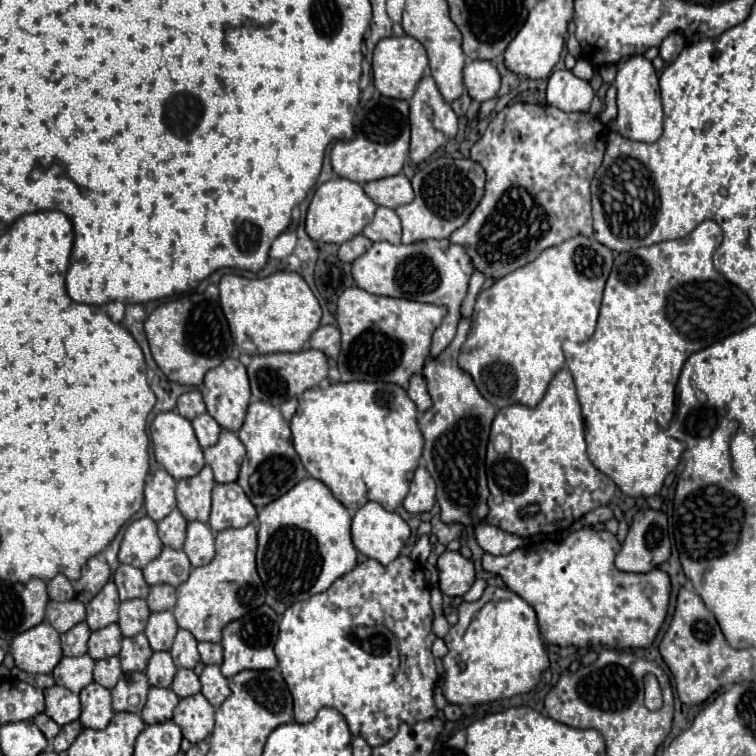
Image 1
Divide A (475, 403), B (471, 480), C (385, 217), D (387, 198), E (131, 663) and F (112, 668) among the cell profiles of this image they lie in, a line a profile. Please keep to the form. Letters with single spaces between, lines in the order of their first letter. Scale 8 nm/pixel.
A B
C
D
E
F

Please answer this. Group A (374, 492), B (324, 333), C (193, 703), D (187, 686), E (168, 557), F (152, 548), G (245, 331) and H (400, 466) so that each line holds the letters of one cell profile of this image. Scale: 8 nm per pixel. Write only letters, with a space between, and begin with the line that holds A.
A H
B
C
D
E
F
G

